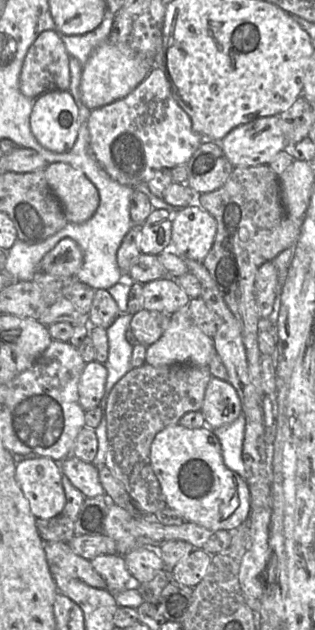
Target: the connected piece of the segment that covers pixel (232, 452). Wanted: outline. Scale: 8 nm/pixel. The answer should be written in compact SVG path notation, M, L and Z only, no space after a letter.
M242 413L232 423L212 431L220 441L224 464L246 480L247 474L242 458L245 425L245 416Z

